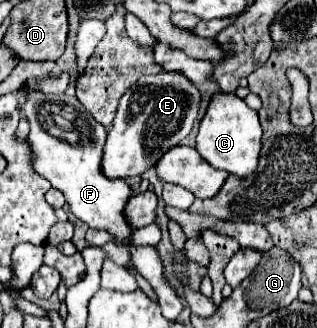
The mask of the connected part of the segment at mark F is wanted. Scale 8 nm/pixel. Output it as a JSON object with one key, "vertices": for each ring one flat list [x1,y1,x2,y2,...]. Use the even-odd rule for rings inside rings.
{"vertices":[[38,89,30,91,20,103,24,117,30,123,28,147,32,151,34,171,48,179,54,189,62,191,70,211,92,229,104,229,116,237,116,245,126,245,130,225,124,223,124,205,130,199,130,187,124,181,112,181,100,173,100,157,106,129,82,107,76,97,44,95]]}

